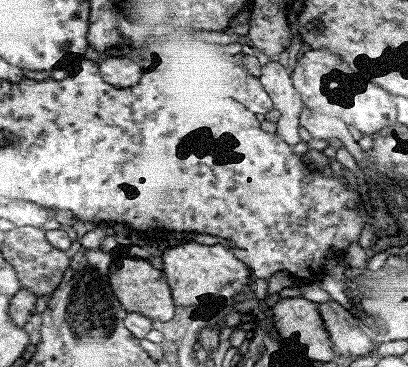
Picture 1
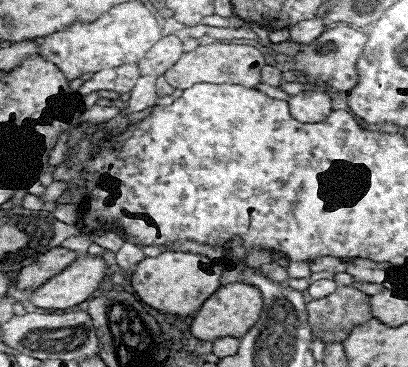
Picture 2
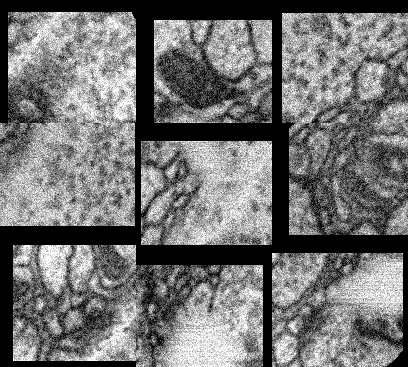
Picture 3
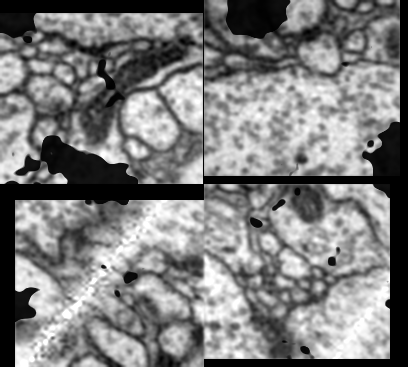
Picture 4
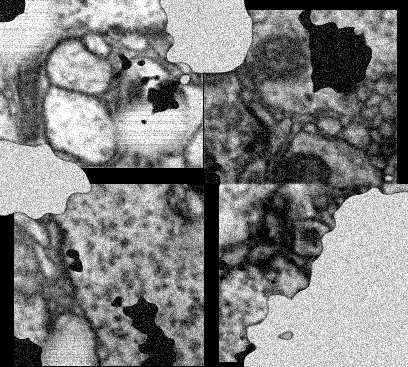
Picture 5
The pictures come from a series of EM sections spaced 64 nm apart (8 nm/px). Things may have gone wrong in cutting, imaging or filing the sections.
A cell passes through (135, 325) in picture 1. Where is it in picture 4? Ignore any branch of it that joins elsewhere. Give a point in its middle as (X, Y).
(135, 151)

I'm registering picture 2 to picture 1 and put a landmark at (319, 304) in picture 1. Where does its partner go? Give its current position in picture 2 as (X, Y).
(67, 255)

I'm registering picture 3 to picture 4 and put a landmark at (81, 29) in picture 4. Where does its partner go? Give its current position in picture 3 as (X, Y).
(233, 158)

